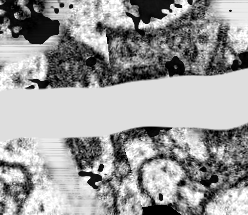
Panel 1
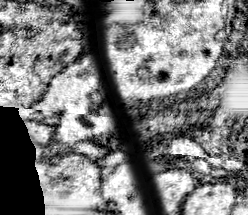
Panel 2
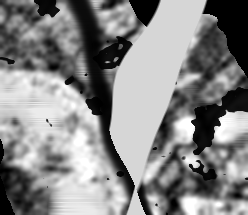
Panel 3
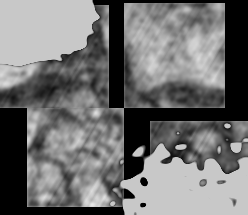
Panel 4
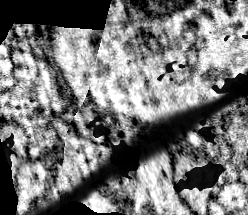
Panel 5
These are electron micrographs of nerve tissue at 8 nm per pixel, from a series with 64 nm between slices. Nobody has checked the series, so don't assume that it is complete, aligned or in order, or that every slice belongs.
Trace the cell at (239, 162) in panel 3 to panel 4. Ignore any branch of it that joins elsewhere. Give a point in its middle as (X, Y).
(53, 178)

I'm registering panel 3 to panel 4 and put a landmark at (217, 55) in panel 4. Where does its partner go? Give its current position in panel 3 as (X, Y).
(78, 135)

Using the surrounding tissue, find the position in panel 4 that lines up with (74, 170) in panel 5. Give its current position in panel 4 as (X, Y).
(59, 147)

